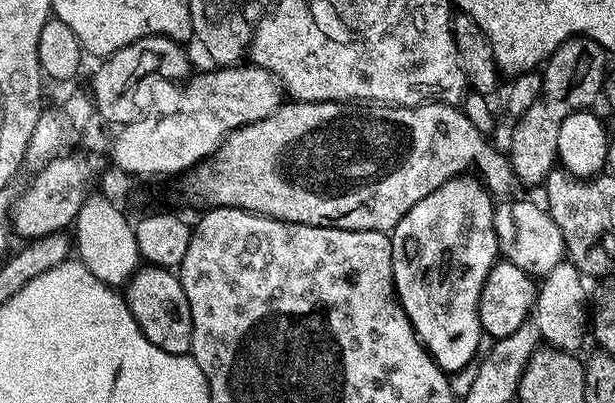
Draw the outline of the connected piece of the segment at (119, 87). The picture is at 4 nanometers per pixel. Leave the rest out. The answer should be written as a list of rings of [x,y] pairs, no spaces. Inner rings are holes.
[[[162,34],[155,36],[147,36],[143,40],[135,40],[135,44],[127,44],[127,48],[119,48],[119,52],[115,52],[109,58],[104,59],[100,63],[101,66],[93,74],[93,90],[91,89],[91,97],[93,99],[93,109],[96,117],[102,118],[105,122],[110,122],[113,128],[120,128],[131,124],[136,118],[141,117],[142,107],[137,107],[137,89],[144,82],[153,82],[158,78],[158,83],[177,82],[190,77],[189,58],[185,55],[186,47],[180,42],[164,38]]]

